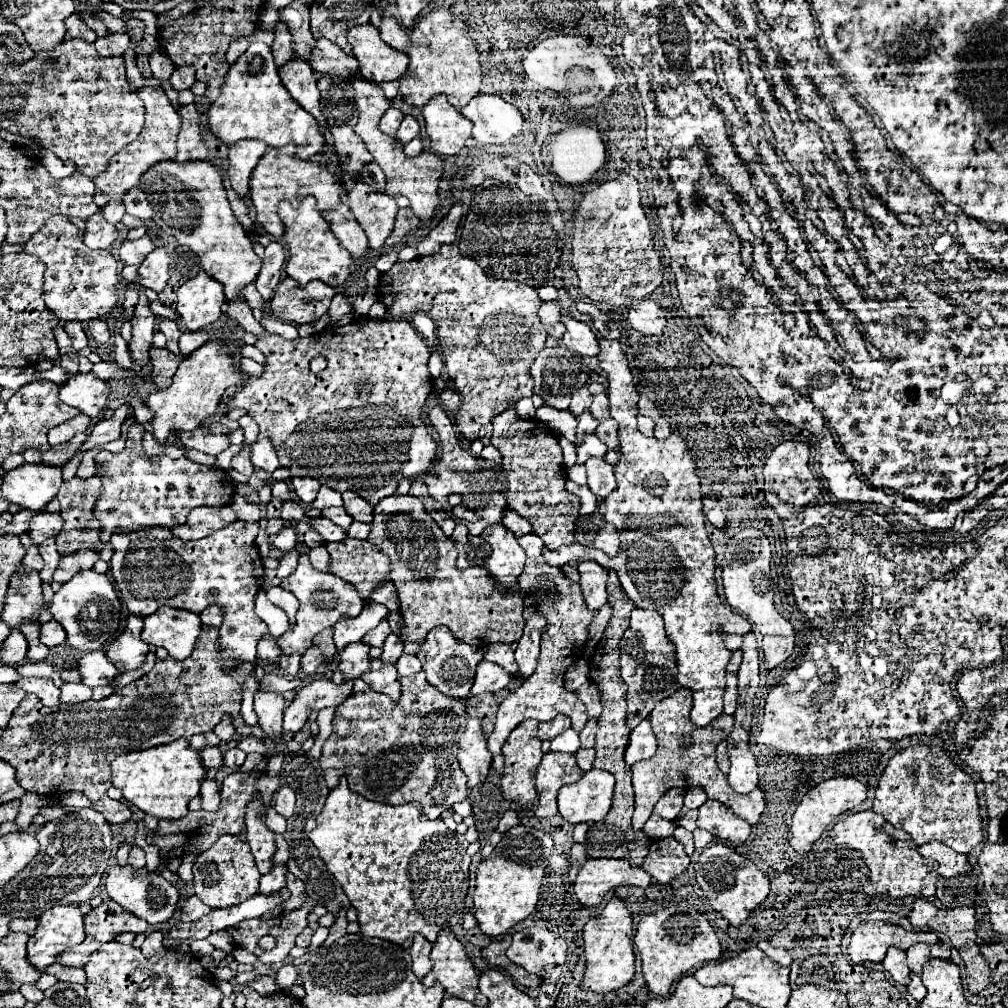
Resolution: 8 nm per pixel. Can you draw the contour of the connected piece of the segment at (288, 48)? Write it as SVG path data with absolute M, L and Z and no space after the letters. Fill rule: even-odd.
M284 23L276 25L276 29L274 29L272 53L274 53L274 61L276 61L278 67L288 63L292 59L292 55L294 55L294 51L292 51L292 35L290 35L290 31L288 31L288 27Z

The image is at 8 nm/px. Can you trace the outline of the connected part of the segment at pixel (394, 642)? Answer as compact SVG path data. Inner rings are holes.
M392 633L392 635L388 635L386 641L384 641L382 657L380 657L380 659L382 659L384 663L396 663L396 661L400 659L400 655L402 655L402 649L404 649L402 639Z

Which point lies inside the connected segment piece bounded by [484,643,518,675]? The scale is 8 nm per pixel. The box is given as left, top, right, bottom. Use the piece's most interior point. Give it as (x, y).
(502, 654)

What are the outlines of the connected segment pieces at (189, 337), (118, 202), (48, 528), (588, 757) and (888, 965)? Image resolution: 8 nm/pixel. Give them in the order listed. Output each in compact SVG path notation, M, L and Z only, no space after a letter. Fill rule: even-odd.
M200 329L200 331L184 331L184 333L180 335L180 341L178 341L182 355L186 357L186 355L194 353L194 351L196 351L198 347L202 347L208 339L210 339L210 335L208 335L206 329Z
M114 199L112 203L104 205L104 207L102 207L102 213L104 213L104 217L106 217L108 223L118 225L118 223L122 221L122 215L126 213L126 211L124 211L124 203L122 203L122 199Z
M48 511L38 513L30 521L30 539L32 539L32 543L36 547L40 547L40 543L44 543L44 539L48 539L52 535L58 535L62 525L64 523L62 523L60 513L48 513Z
M578 749L576 751L576 761L578 761L578 767L582 771L590 771L592 769L592 763L594 763L594 749Z
M890 947L886 959L882 961L882 965L892 975L894 981L898 981L900 985L908 985L908 981L910 981L910 969L906 965L906 953L902 949Z

